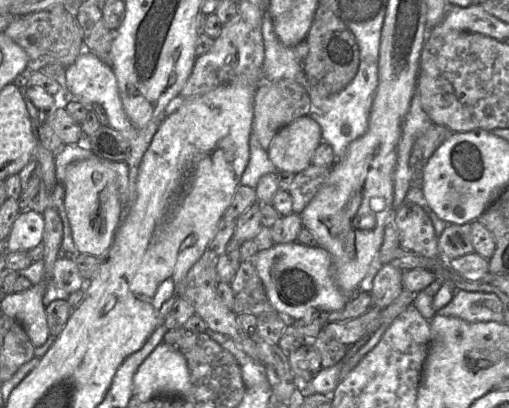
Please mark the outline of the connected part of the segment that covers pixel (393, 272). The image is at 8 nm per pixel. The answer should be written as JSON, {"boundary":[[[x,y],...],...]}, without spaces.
{"boundary":[[[389,263],[381,265],[374,276],[371,276],[372,307],[383,310],[401,293],[403,271]]]}

